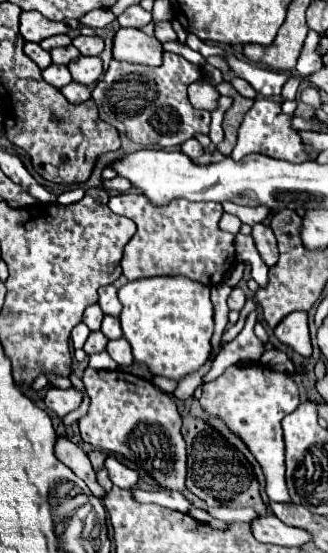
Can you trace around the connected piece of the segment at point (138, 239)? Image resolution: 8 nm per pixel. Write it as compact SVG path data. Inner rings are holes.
M125 192L111 196L109 208L137 224L137 234L125 246L121 260L123 274L129 280L181 274L205 286L217 286L235 262L235 236L219 230L217 222L223 216L223 208L217 202L189 202L177 198L165 206L155 206L139 192Z

